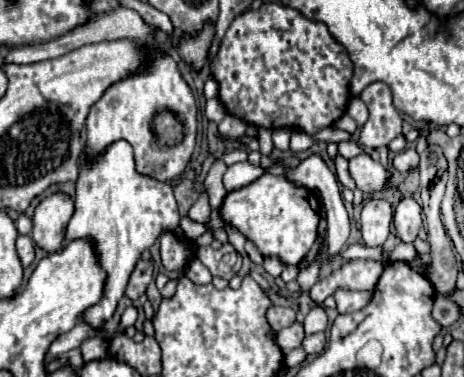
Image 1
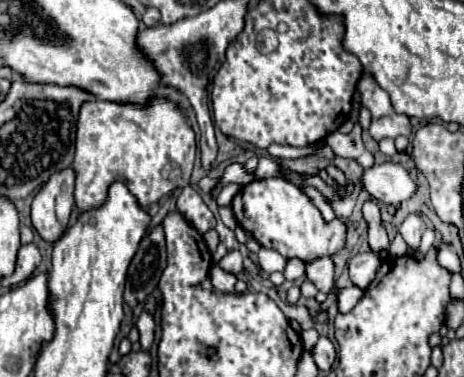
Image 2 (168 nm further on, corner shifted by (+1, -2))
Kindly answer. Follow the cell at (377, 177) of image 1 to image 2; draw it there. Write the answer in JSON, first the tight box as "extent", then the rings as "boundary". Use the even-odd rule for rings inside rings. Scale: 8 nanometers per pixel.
{"extent":[361,162,417,204],"boundary":[[[385,162],[375,164],[361,174],[361,186],[383,204],[399,204],[413,196],[417,190],[415,180],[407,174],[401,164]]]}

